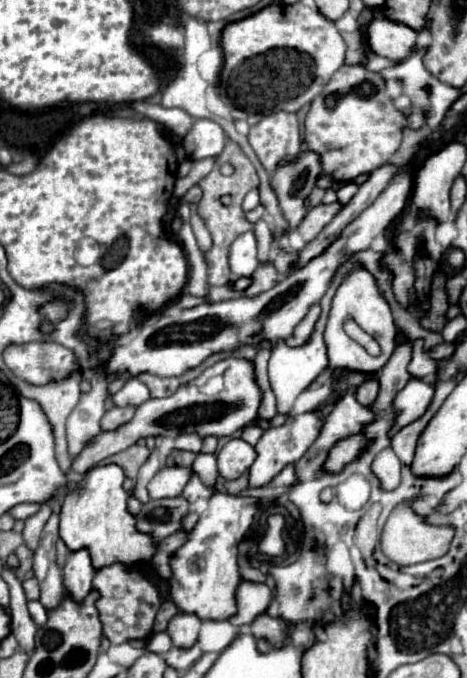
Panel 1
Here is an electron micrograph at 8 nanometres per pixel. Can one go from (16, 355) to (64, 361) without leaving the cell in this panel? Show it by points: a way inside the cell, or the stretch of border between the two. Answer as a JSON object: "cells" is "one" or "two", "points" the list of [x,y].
{"cells":"one","points":[[63,365]]}

